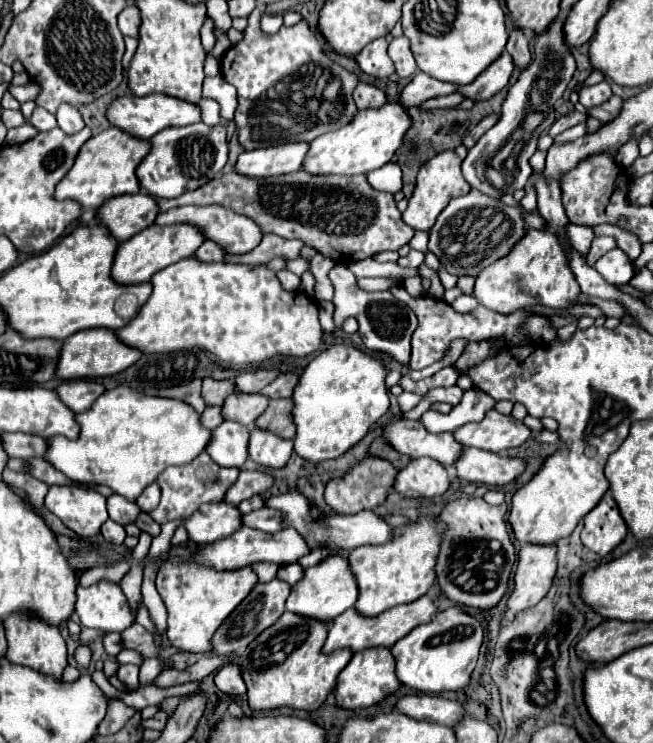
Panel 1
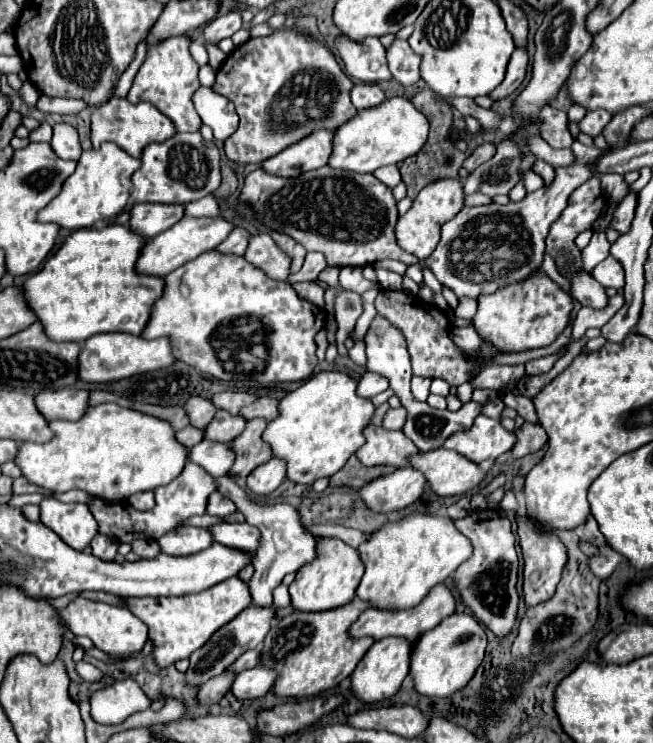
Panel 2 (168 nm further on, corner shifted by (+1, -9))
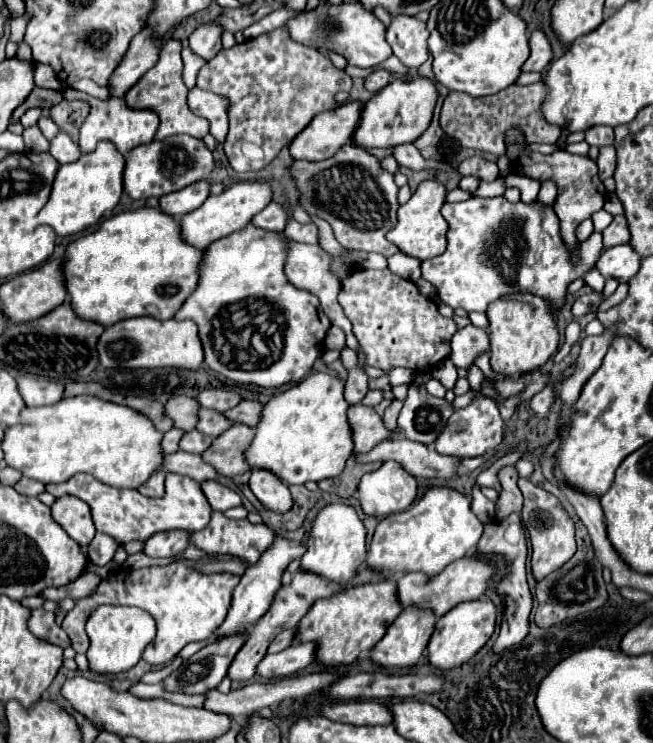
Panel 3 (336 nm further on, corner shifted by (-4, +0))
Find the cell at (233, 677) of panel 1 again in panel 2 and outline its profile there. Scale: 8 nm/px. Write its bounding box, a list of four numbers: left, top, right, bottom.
[232,667,278,699]

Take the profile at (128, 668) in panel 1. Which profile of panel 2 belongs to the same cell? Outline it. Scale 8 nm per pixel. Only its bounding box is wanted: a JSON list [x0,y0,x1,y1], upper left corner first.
[90,679,152,725]

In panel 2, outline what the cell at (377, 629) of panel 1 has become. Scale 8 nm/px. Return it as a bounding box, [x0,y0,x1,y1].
[350,585,454,641]

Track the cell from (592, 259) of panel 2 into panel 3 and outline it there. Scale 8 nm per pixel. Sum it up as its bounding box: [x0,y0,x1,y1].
[421,196,603,312]

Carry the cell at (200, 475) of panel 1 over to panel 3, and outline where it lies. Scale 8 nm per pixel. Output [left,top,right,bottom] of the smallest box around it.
[47,472,211,544]

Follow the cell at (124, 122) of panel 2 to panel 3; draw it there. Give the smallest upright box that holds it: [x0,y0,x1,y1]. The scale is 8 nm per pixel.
[79,98,159,154]

